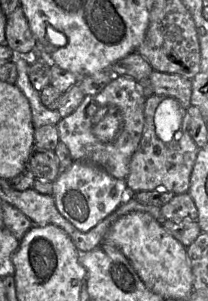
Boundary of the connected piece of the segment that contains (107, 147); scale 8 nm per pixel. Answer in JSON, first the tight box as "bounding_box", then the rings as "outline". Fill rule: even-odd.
{"bounding_box":[56,76,146,180],"outline":[[[115,76],[100,93],[86,95],[73,113],[59,121],[56,125],[59,139],[67,146],[73,161],[95,165],[117,179],[126,180],[144,128],[146,98],[137,82],[131,77]]]}

